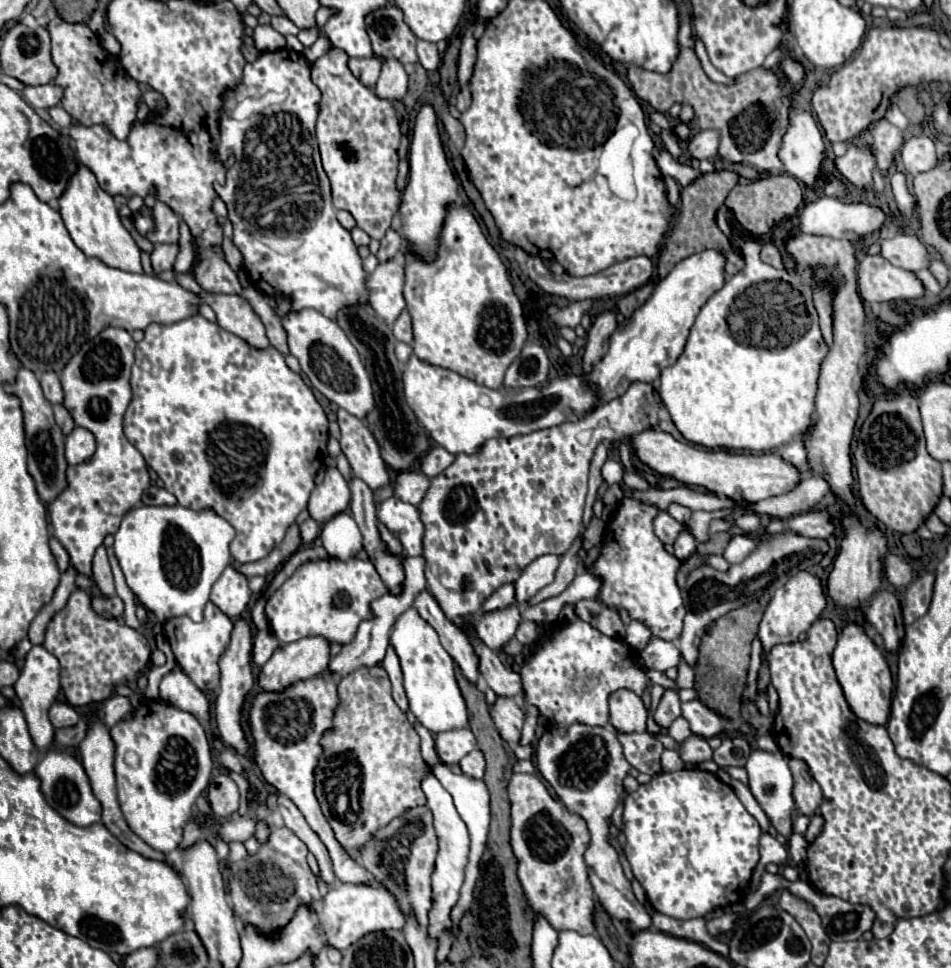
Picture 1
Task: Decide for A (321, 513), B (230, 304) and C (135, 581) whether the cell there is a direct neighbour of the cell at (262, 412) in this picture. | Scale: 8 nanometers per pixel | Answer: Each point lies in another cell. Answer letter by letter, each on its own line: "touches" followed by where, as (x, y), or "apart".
A: touches (309, 494)
B: touches (241, 338)
C: touches (221, 517)

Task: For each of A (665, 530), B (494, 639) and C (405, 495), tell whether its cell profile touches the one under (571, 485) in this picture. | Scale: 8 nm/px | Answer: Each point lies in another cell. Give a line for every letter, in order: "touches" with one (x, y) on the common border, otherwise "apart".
A: apart
B: touches (487, 645)
C: touches (425, 492)

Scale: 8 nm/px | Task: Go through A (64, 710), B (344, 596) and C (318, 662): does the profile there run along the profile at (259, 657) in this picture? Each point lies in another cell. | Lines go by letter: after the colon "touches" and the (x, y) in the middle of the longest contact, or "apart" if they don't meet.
A: apart
B: touches (274, 635)
C: touches (270, 657)

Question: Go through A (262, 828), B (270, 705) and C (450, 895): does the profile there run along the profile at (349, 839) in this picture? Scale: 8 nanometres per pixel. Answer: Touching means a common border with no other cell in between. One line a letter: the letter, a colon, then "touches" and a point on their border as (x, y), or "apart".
A: apart
B: touches (314, 779)
C: touches (421, 786)

